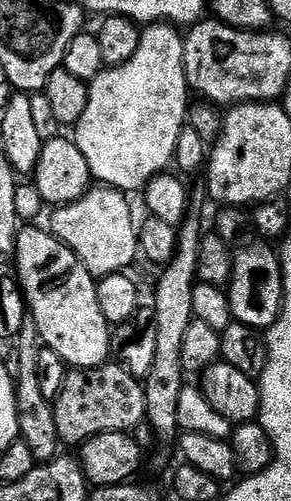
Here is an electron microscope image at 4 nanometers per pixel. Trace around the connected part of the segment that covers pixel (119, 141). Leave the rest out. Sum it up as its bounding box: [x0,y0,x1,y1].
[72,21,192,193]

